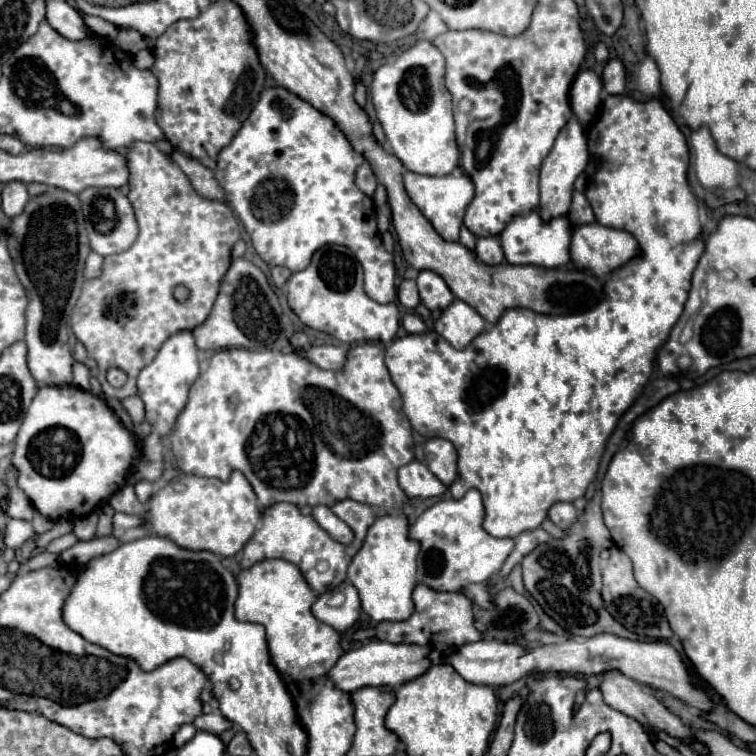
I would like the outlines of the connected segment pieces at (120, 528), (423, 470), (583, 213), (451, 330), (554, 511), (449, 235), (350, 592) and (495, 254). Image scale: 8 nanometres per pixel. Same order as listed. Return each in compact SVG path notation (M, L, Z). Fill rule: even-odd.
M115 513L113 515L113 537L121 539L123 531L129 527L139 527L141 519L137 515L127 515L127 513Z
M411 461L399 467L399 485L409 497L421 497L421 499L437 497L447 489L421 461Z
M579 191L573 193L573 203L571 203L571 209L569 209L567 217L569 217L569 221L571 221L575 227L595 221L593 209L591 209L591 205L589 205L589 201L587 201L587 197L585 197L583 193L579 193Z
M455 299L435 321L435 331L445 337L455 349L463 349L479 333L485 331L485 319L465 301Z
M555 503L551 509L549 509L549 519L561 527L561 529L569 529L573 523L575 523L575 517L577 517L577 509L573 507L573 503Z
M407 171L403 175L405 179L405 191L409 199L419 207L419 211L429 219L429 223L435 227L435 231L445 241L459 241L459 229L463 223L463 213L467 205L471 203L471 197L475 195L471 179L465 173L459 175L445 175L445 177L429 177L429 175L417 175Z
M345 581L337 589L319 595L311 611L319 621L331 625L339 633L345 633L347 629L355 627L361 617L359 593L349 581Z
M481 237L477 239L477 249L475 249L475 255L487 263L487 265L499 265L505 261L505 255L503 255L503 249L499 245L499 241L495 241L497 237Z

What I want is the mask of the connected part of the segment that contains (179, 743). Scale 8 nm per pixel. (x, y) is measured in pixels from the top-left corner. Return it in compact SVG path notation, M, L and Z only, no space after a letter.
M183 725L183 727L179 729L179 733L175 733L173 745L175 745L175 747L183 747L195 733L197 733L197 729L195 729L193 725Z

